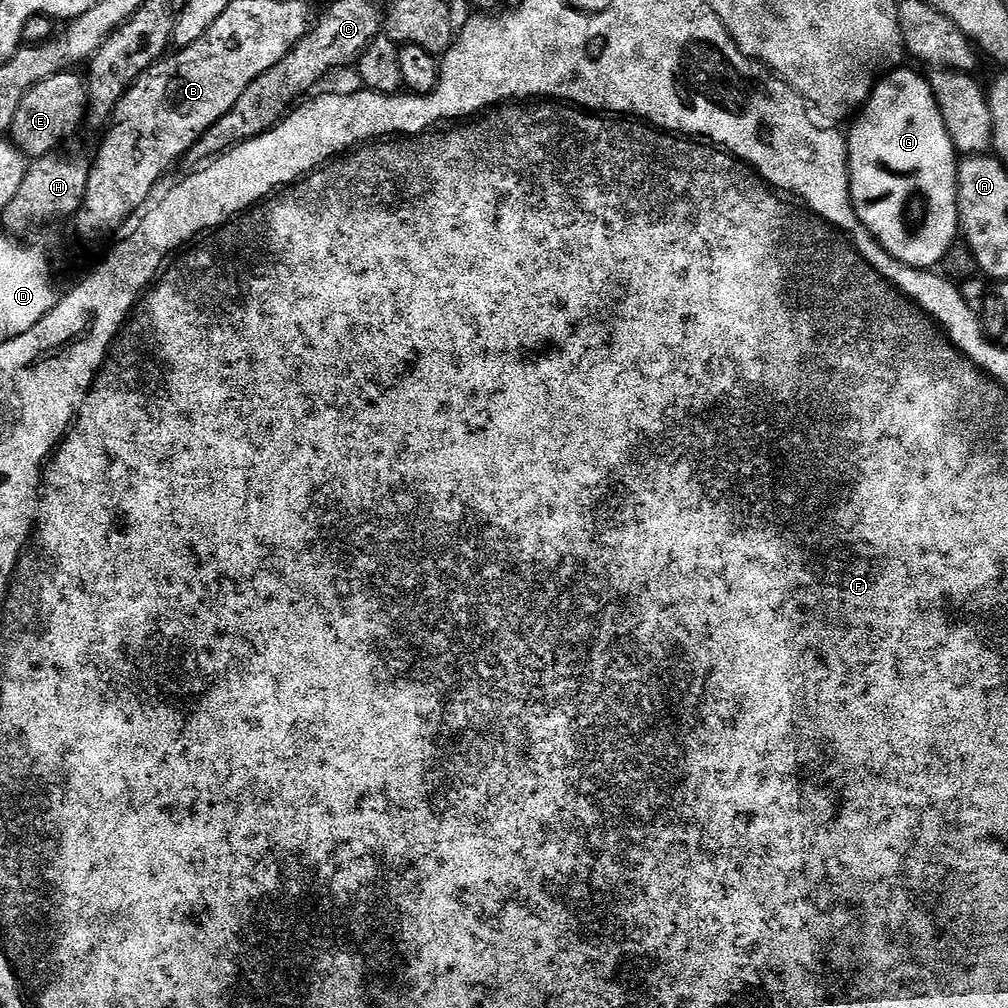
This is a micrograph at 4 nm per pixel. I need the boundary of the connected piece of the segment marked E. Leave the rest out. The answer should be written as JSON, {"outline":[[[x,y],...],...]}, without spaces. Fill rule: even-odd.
{"outline":[[[75,71],[55,72],[50,78],[46,78],[42,82],[38,82],[24,95],[22,102],[18,106],[18,110],[14,114],[14,122],[12,123],[12,131],[10,139],[25,156],[35,158],[37,156],[50,156],[57,151],[56,148],[60,144],[60,140],[64,140],[76,127],[83,121],[86,116],[88,106],[88,85],[83,75],[75,76]]]}

